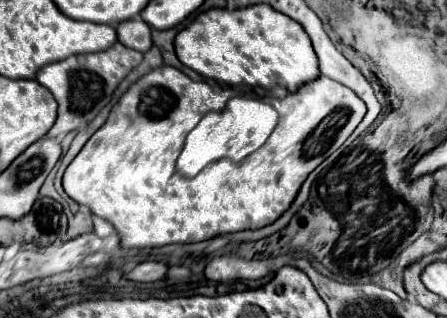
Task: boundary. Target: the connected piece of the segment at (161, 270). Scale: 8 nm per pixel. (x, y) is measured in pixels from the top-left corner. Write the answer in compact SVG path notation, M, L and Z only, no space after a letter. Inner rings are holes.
M147 261L137 265L131 273L127 273L127 279L141 281L141 283L153 283L167 275L167 265L161 261Z

